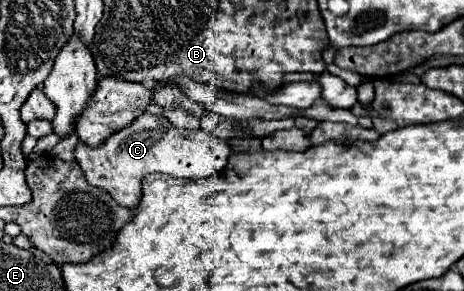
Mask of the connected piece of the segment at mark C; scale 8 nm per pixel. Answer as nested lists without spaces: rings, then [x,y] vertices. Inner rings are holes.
[[[150,112],[142,114],[138,122],[126,126],[118,134],[112,134],[102,146],[90,148],[78,142],[74,158],[80,164],[86,180],[106,190],[118,204],[136,210],[142,198],[142,178],[152,172],[162,172],[176,178],[200,180],[220,172],[226,166],[228,156],[232,154],[230,146],[224,140],[218,140],[204,130],[178,130],[166,118],[156,118]],[[214,144],[214,150],[212,150]]]

